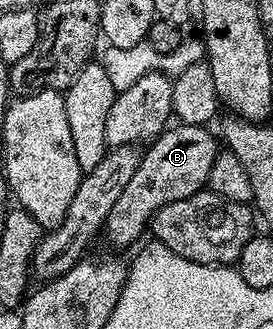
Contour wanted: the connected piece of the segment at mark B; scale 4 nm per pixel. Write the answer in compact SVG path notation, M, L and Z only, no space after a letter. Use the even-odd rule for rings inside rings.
M172 125L163 131L143 150L143 159L129 179L129 185L121 192L117 204L113 204L113 212L109 212L105 227L105 238L115 246L131 246L143 230L148 229L155 211L175 200L185 200L202 191L209 180L209 168L213 168L213 160L217 153L215 138L207 126Z

